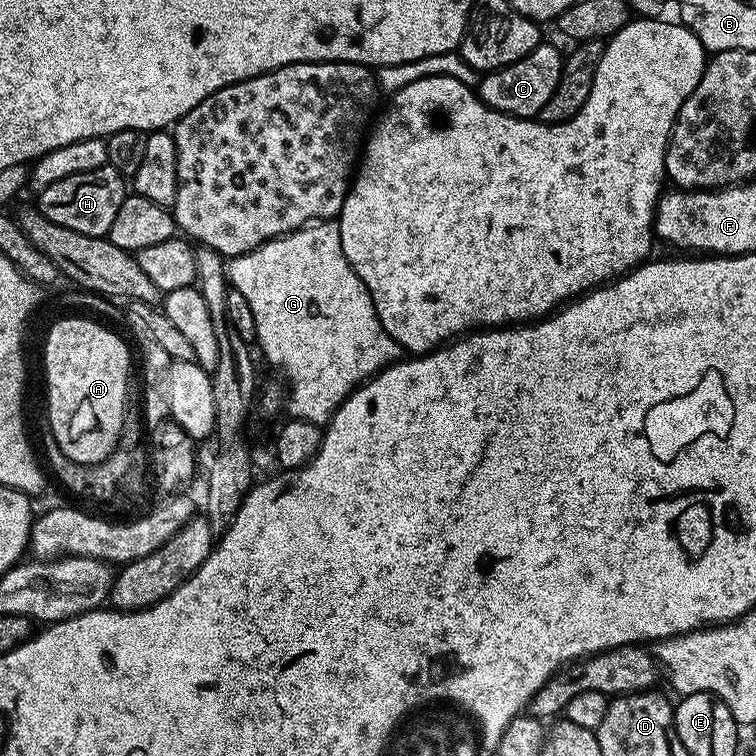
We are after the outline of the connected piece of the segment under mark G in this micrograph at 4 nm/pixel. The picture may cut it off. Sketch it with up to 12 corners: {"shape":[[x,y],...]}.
{"shape":[[339,223],[231,257],[291,419],[401,359]]}

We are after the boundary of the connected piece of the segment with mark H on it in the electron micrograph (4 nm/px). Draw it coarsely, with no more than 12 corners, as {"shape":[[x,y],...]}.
{"shape":[[107,163],[46,186],[50,222],[107,237],[125,177]]}

